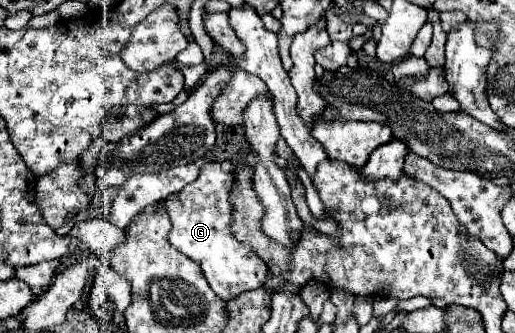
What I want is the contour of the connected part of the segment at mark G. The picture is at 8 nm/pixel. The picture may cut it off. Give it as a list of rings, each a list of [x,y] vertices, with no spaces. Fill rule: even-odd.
[[[202,163],[198,179],[164,201],[172,219],[172,229],[168,233],[170,245],[202,267],[208,285],[224,301],[262,287],[268,275],[266,263],[248,245],[238,243],[232,233],[232,189],[234,179],[230,173],[220,171],[218,163]]]

